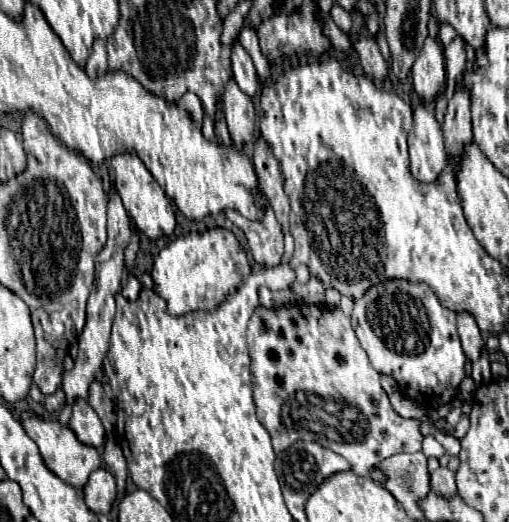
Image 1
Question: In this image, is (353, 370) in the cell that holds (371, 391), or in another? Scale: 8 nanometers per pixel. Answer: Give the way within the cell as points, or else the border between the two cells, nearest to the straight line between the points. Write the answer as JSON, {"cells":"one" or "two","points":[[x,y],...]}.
{"cells":"one","points":[[361,373]]}

